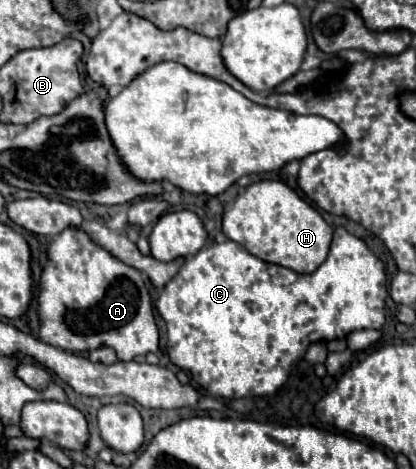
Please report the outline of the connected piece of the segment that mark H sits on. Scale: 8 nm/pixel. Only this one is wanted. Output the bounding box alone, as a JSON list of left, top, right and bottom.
[223,181,333,273]

